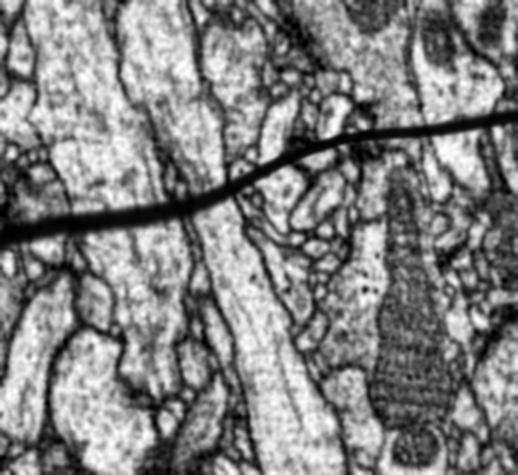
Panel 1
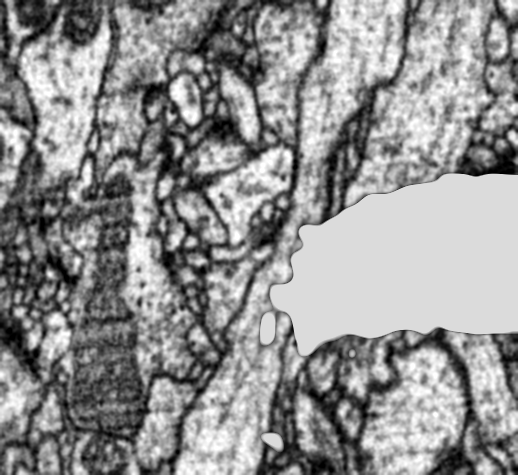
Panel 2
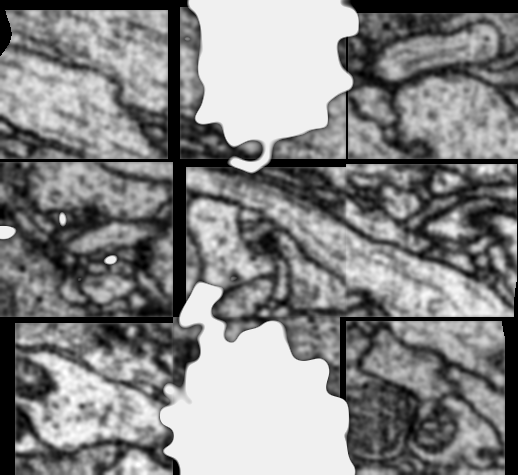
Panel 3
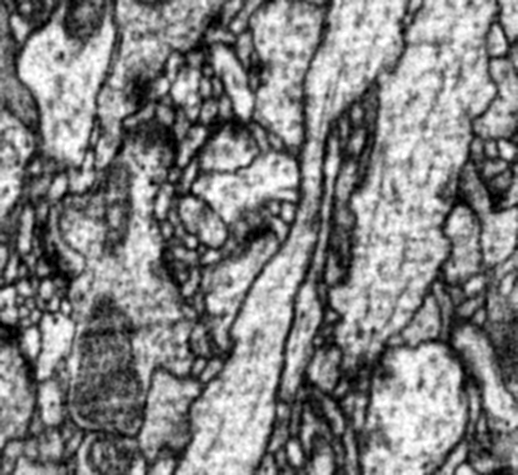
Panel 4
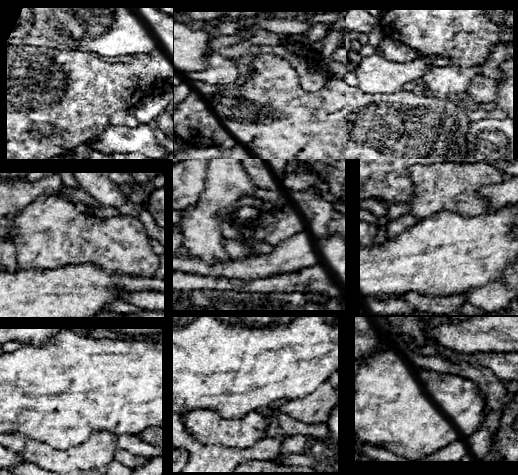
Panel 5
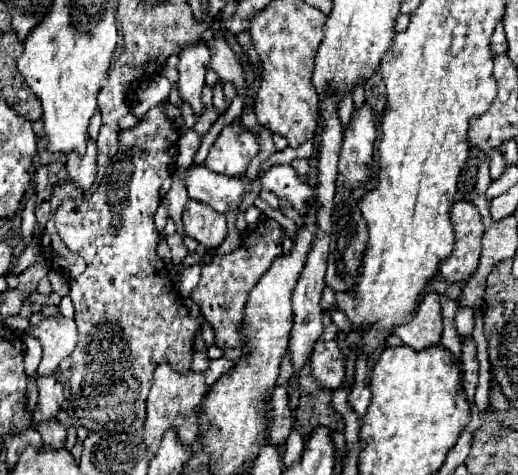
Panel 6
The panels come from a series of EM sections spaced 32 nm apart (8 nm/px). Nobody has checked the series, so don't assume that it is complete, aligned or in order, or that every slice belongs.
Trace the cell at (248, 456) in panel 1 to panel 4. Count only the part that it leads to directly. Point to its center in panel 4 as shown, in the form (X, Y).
(280, 436)

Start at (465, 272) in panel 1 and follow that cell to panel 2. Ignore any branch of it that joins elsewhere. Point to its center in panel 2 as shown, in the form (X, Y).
(47, 291)

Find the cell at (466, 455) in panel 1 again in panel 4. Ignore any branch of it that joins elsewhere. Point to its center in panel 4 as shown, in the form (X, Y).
(51, 446)

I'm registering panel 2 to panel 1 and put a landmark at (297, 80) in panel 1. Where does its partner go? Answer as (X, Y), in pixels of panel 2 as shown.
(223, 62)

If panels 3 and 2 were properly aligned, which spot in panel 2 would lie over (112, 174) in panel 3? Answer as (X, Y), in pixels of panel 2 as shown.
(299, 81)

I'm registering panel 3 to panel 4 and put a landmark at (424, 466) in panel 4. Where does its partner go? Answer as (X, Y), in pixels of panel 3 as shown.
(516, 128)

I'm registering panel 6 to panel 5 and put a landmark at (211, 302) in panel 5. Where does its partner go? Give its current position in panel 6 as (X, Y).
(346, 200)

